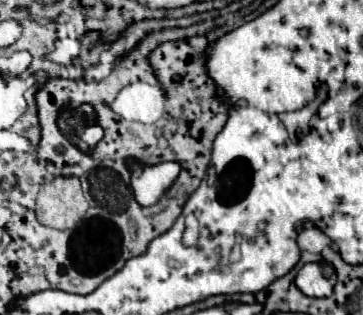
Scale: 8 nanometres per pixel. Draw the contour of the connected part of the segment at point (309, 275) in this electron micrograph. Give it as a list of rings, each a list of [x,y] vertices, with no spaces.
[[[305,264],[295,278],[295,286],[309,298],[331,296],[333,284],[335,278],[327,278],[319,264]]]

